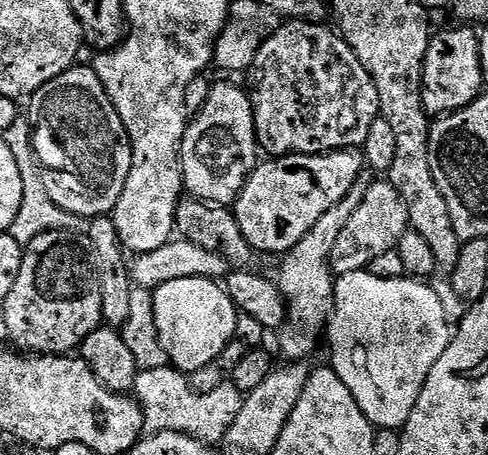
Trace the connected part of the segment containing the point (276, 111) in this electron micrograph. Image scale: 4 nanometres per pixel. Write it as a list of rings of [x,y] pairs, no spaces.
[[[311,19],[306,21],[288,20],[286,23],[280,24],[279,28],[269,35],[269,39],[265,39],[261,43],[249,70],[249,78],[251,77],[249,96],[251,105],[255,108],[255,140],[258,141],[260,150],[272,158],[288,157],[291,153],[335,153],[338,149],[359,149],[365,143],[365,138],[369,136],[369,127],[373,127],[373,123],[381,115],[377,87],[373,83],[369,71],[365,71],[361,59],[357,59],[355,49],[349,47],[347,40],[334,28],[326,29],[323,25],[314,25],[313,21]]]

